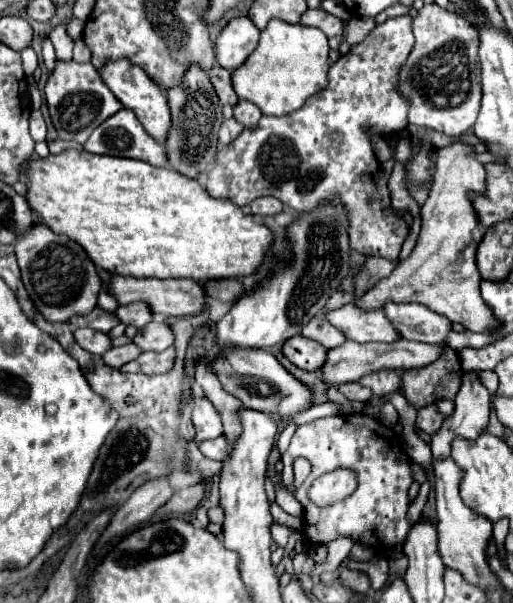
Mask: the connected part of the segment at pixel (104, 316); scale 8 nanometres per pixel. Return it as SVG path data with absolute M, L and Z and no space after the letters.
M95 307L89 315L85 317L71 317L69 325L73 329L79 329L79 327L91 327L95 331L101 331L101 333L109 333L115 325L119 323L119 319L113 315L113 313L107 313L99 307Z

